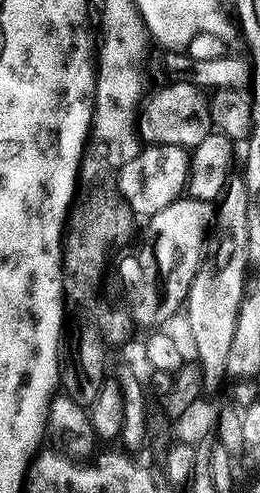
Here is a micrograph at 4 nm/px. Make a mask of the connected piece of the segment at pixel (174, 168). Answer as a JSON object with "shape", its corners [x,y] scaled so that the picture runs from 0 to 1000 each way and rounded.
{"shape":[[[565,292],[538,298],[519,316],[469,327],[458,349],[450,341],[450,387],[473,408],[535,442],[577,442],[635,418],[685,404],[719,379],[719,347],[735,335],[723,302],[646,292]]]}

